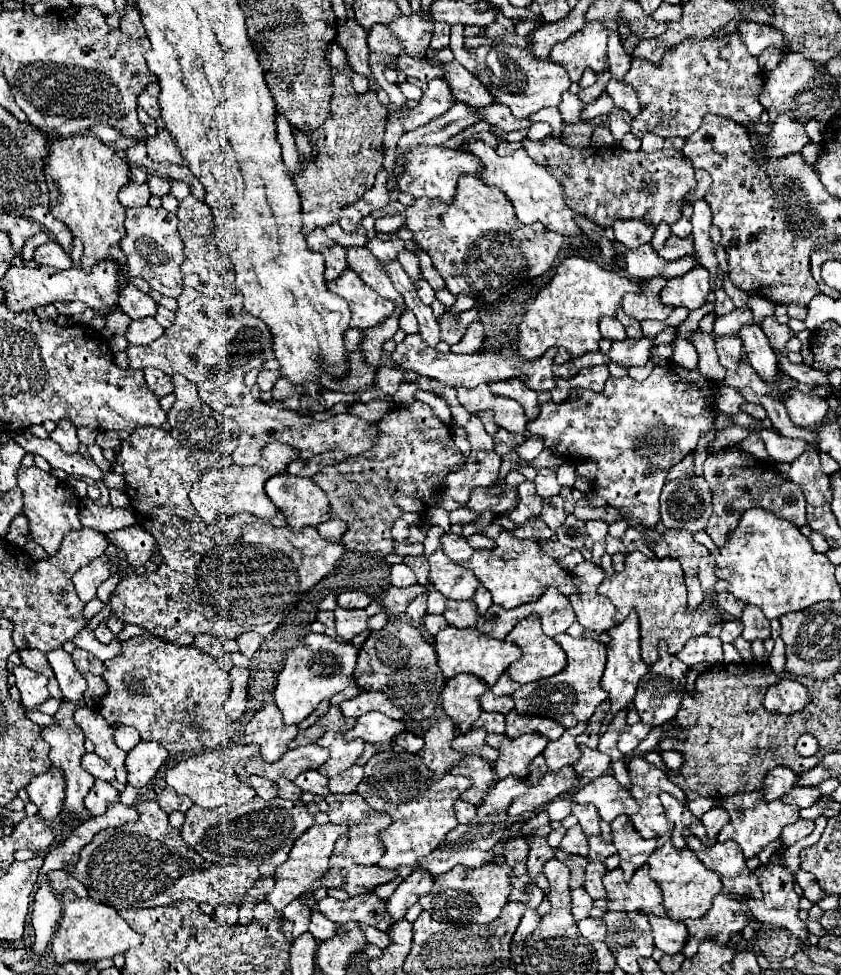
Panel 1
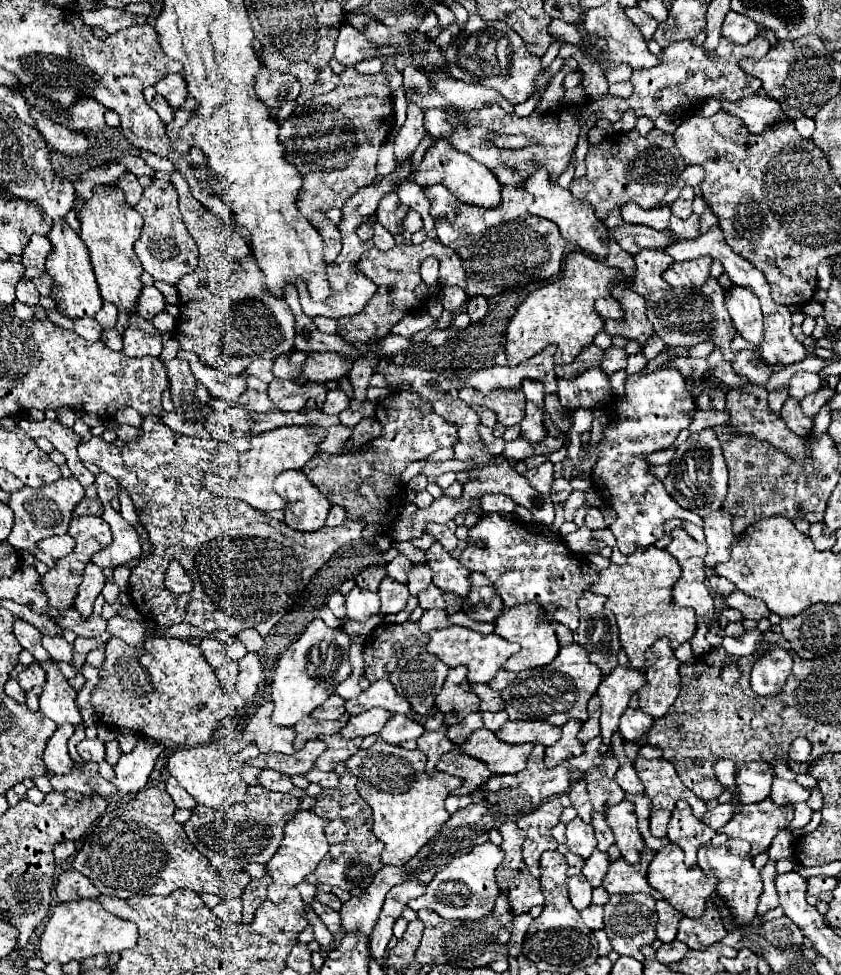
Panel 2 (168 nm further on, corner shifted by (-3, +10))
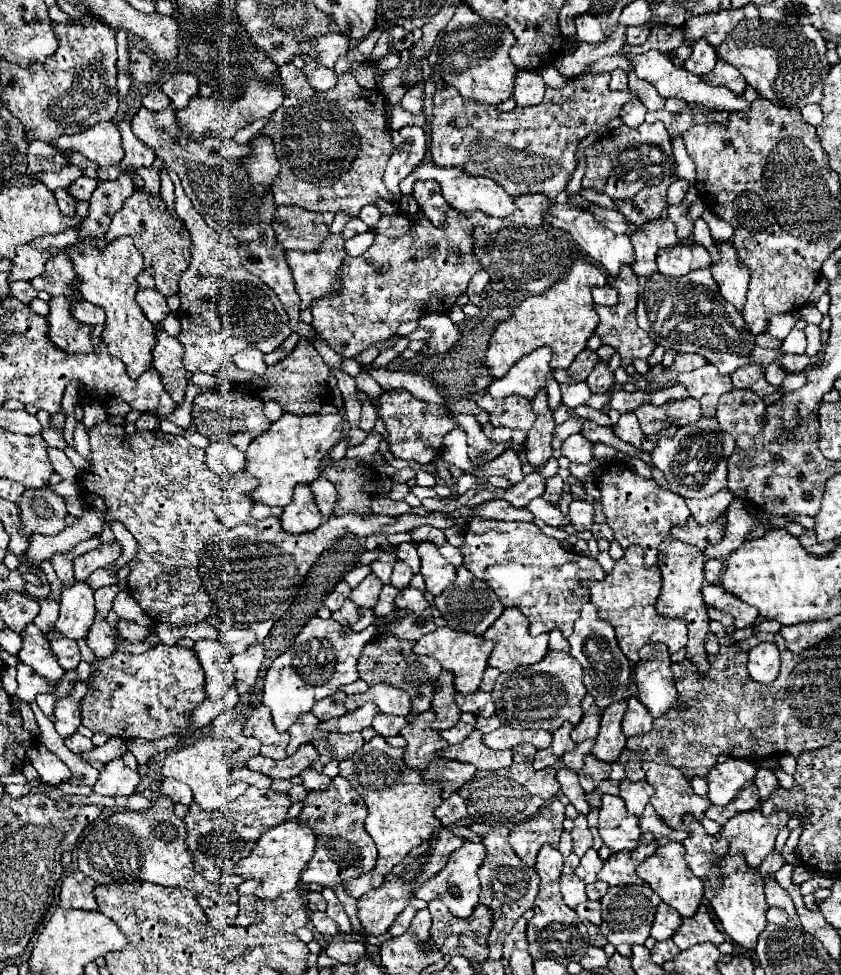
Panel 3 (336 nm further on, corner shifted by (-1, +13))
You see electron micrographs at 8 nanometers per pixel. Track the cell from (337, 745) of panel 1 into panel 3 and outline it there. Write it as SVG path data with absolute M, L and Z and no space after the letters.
M353 732L353 734L327 734L319 740L313 740L313 746L319 750L319 760L311 764L311 768L315 770L323 770L323 766L331 760L347 760L349 756L353 756L355 750L359 750L363 746L363 738L361 734Z

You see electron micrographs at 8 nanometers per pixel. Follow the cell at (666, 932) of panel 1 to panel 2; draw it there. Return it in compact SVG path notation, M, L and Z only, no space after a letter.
M657 901L657 939L663 943L671 943L679 931L679 921L683 919L683 913L679 913L671 903Z

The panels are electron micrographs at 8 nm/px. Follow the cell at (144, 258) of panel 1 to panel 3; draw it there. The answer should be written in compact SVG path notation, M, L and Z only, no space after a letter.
M137 188L133 196L127 198L125 206L113 216L107 238L113 240L115 236L121 236L121 234L127 234L135 240L135 248L145 258L145 270L155 278L155 288L163 296L177 294L179 278L191 260L193 240L189 230L183 226L183 222L169 216L165 200L161 196L151 196L145 188Z

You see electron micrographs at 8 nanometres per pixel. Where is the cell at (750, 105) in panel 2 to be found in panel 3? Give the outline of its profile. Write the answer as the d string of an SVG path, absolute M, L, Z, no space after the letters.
M649 50L647 54L625 54L629 58L629 62L633 64L633 70L637 72L639 78L647 80L649 84L653 84L657 88L657 92L663 98L681 98L685 102L695 102L695 104L703 104L709 110L727 110L727 112L749 112L749 102L743 98L743 94L735 94L725 86L713 86L709 82L703 82L699 76L687 72L685 68L677 68L673 64L673 60L667 54L661 54L657 50Z

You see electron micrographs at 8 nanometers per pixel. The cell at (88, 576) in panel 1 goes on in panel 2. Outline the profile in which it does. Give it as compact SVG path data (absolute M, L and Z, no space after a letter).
M87 563L85 575L83 575L83 583L79 585L77 599L75 599L75 603L73 603L75 611L79 611L79 615L81 615L83 619L89 619L89 615L93 613L93 603L95 603L97 595L101 593L103 585L105 585L103 569L95 567L93 563Z

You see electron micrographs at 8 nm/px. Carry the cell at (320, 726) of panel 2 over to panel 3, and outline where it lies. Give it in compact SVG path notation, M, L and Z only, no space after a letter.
M311 712L301 714L301 716L295 720L295 724L289 728L291 742L289 742L289 746L287 746L287 752L293 754L293 752L299 748L299 744L305 744L305 742L311 742L311 740L315 740L315 738L321 738L323 732L319 730L319 724L321 724L321 720L319 720L317 716L313 716Z

